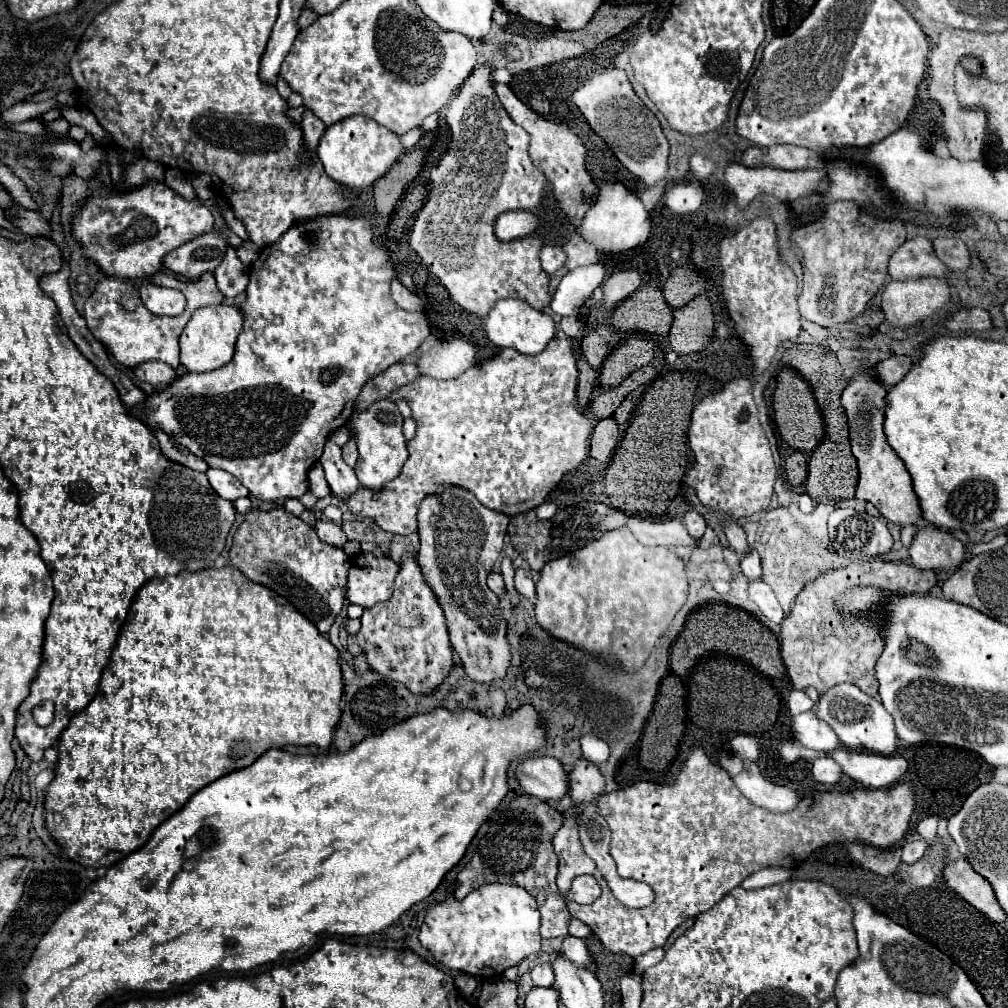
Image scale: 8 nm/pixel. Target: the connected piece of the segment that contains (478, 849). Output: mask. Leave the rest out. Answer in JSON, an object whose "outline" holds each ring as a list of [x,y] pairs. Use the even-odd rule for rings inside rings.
{"outline":[[[518,794],[510,802],[502,802],[492,816],[484,822],[482,830],[476,832],[472,846],[472,860],[458,872],[456,876],[456,898],[468,896],[482,884],[488,882],[512,882],[530,892],[540,910],[540,934],[542,938],[566,936],[570,912],[566,910],[564,898],[558,896],[556,888],[556,872],[558,858],[552,848],[552,838],[556,830],[562,826],[564,816],[550,808],[546,802],[538,798],[530,798],[528,794]]]}

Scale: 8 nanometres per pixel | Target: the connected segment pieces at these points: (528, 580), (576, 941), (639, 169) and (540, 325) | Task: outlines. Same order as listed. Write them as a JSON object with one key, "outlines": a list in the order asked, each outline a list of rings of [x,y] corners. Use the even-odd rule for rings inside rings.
{"outlines":[[[[518,568],[516,570],[516,576],[514,576],[514,582],[516,582],[516,590],[520,596],[524,598],[534,598],[534,576],[530,570],[524,570],[524,568]]],[[[568,936],[562,944],[562,950],[564,956],[568,956],[568,960],[576,962],[576,964],[584,964],[584,968],[592,968],[594,970],[594,962],[592,962],[592,954],[590,950],[586,948],[584,940],[580,938],[574,938],[574,936]]],[[[610,68],[596,74],[572,94],[572,104],[582,112],[590,128],[608,144],[614,156],[646,186],[664,180],[668,172],[668,140],[664,138],[656,116],[634,94],[624,70]]],[[[502,298],[486,314],[486,318],[484,318],[484,330],[486,330],[488,340],[492,344],[500,346],[500,348],[510,346],[510,348],[514,348],[514,350],[518,350],[522,354],[538,354],[554,338],[554,320],[548,314],[544,314],[540,310],[534,310],[524,300]]]]}

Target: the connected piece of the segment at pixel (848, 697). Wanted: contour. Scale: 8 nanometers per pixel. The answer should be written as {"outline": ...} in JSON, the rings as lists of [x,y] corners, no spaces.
{"outline":[[[836,684],[834,688],[826,690],[820,694],[814,714],[820,716],[822,722],[826,722],[842,742],[842,746],[848,748],[868,748],[878,754],[892,754],[896,750],[896,730],[894,730],[894,720],[886,712],[886,708],[872,696],[864,694],[858,686],[854,684]]]}

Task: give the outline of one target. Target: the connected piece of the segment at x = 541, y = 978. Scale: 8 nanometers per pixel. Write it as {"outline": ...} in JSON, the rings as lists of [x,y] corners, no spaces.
{"outline":[[[546,962],[546,964],[536,964],[532,970],[530,970],[530,976],[532,976],[532,982],[534,982],[534,986],[552,986],[552,980],[554,980],[554,976],[552,976],[552,968],[550,968],[550,964]]]}

